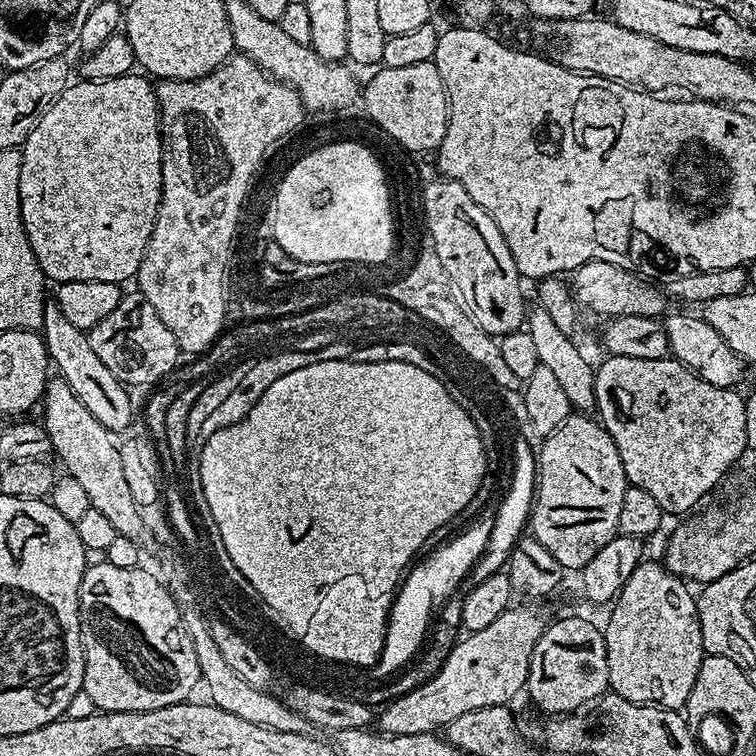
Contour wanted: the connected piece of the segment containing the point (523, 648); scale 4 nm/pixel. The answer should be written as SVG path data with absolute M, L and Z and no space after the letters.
M528 602L518 604L498 614L498 618L483 630L461 635L453 644L446 662L442 662L442 670L438 670L430 682L391 704L383 705L381 712L384 713L378 716L379 731L386 736L436 734L454 722L454 718L470 714L470 710L511 705L511 700L525 691L530 658L546 627L546 619L536 606Z

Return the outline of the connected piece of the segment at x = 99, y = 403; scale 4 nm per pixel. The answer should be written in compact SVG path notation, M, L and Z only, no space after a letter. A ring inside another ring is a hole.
M48 302L44 306L42 335L51 367L67 382L70 390L74 390L78 402L82 402L82 406L86 406L86 410L90 410L90 414L94 414L94 418L98 418L98 422L102 422L102 426L106 426L108 432L127 433L133 427L133 425L131 426L131 394L133 393L94 354L89 333L69 322L66 314L62 314L62 310L58 310L55 302Z

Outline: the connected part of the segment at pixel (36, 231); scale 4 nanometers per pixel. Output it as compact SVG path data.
M129 74L110 78L109 80L81 79L80 84L69 83L64 93L42 114L38 126L30 130L20 148L20 217L26 230L26 238L30 242L30 250L34 250L34 258L38 258L38 266L49 281L62 282L110 282L123 285L124 280L131 281L140 268L142 258L148 249L148 243L154 230L154 222L158 218L158 206L162 198L164 183L162 182L162 158L164 143L160 137L160 107L156 101L156 90L153 81L147 75Z

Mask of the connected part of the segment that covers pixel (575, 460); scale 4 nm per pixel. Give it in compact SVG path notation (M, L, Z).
M573 414L554 434L543 437L538 453L538 479L534 489L530 534L565 570L579 570L617 536L622 497L629 488L618 458L618 446L599 419Z

